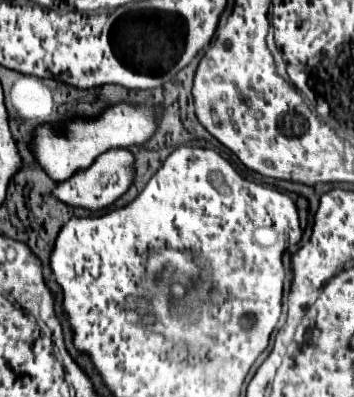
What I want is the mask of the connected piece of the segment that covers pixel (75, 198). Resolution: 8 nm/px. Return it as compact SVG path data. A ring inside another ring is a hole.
M110 149L102 155L98 155L98 159L94 159L90 169L78 171L78 175L72 175L66 181L58 181L52 195L54 195L54 199L58 199L70 207L100 211L100 209L106 209L108 205L112 205L118 197L122 197L126 193L126 189L134 181L134 175L136 175L134 153L130 153L128 149L126 151L124 149Z

